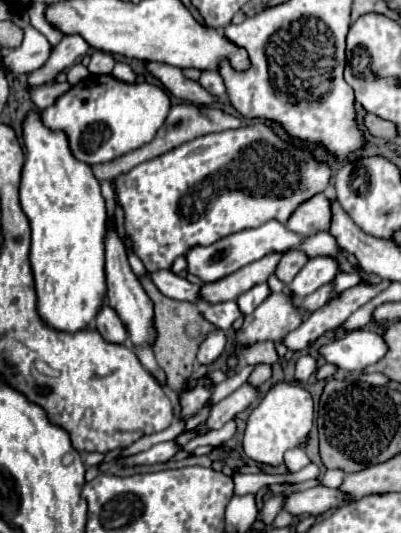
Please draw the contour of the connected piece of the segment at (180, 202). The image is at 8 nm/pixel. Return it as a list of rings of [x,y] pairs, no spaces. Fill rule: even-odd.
[[[256,123],[250,127],[208,133],[192,139],[156,159],[136,165],[128,173],[122,173],[118,179],[114,179],[114,187],[116,199],[124,209],[124,229],[132,241],[134,253],[142,259],[144,267],[154,273],[160,269],[170,269],[176,257],[184,255],[196,245],[212,245],[230,233],[248,227],[260,227],[272,219],[286,223],[288,215],[292,215],[292,211],[304,199],[324,191],[328,181],[328,165],[318,163],[308,149],[280,141],[280,137],[276,137],[276,133],[264,123]]]

